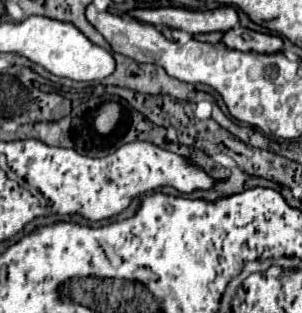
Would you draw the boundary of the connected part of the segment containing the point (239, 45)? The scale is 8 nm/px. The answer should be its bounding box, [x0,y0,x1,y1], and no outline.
[221,26,283,54]

